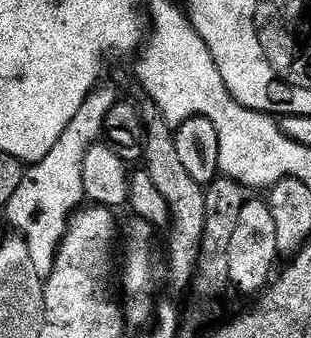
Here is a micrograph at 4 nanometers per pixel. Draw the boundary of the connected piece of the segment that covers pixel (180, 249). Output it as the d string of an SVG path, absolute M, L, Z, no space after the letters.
M147 101L140 106L144 123L144 145L141 161L143 169L149 173L149 181L157 185L157 190L171 210L171 221L167 235L167 265L171 269L171 279L179 287L190 288L195 278L195 266L201 253L201 233L205 233L205 187L198 184L184 168L178 158L175 146L174 128L168 126L155 103Z

